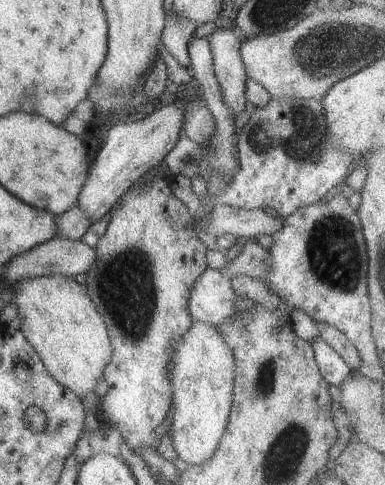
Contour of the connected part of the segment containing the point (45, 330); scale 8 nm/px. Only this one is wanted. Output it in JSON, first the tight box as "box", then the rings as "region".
{"box":[9,275,112,402],"region":[[[44,275],[21,279],[9,293],[11,302],[17,305],[19,330],[35,349],[53,380],[81,400],[97,402],[95,384],[102,379],[112,348],[102,318],[87,296],[86,288],[69,275]]]}

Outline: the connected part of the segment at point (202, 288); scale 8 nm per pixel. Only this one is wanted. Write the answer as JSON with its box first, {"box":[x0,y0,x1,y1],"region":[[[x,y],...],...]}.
{"box":[188,268,238,326],"region":[[[206,268],[192,284],[188,296],[188,311],[193,321],[217,326],[223,321],[231,319],[237,312],[235,300],[238,296],[231,286],[229,278],[222,275],[217,269]]]}

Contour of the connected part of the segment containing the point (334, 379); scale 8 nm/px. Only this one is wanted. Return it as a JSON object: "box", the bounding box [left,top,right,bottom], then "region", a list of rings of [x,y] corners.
{"box":[308,337,349,386],"region":[[[314,337],[308,340],[315,354],[319,374],[325,383],[331,386],[338,384],[349,374],[345,360],[329,346],[321,337]]]}

